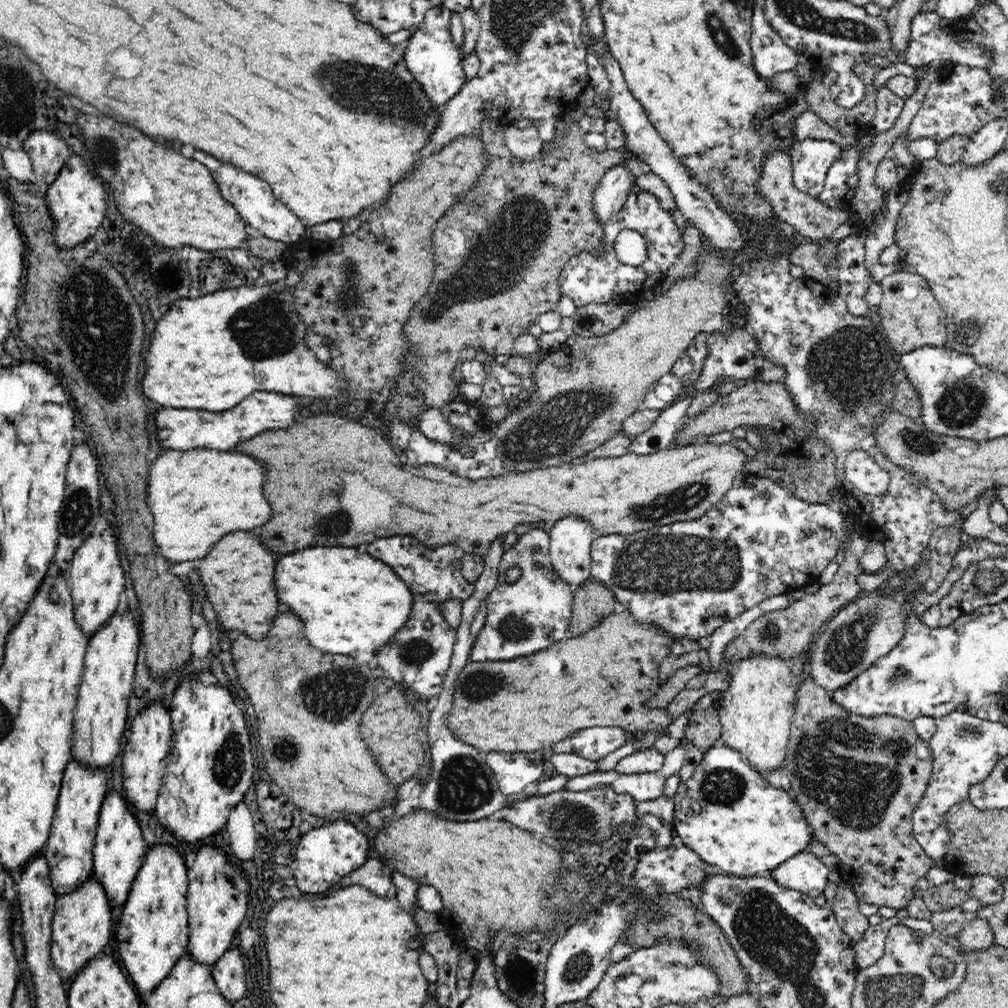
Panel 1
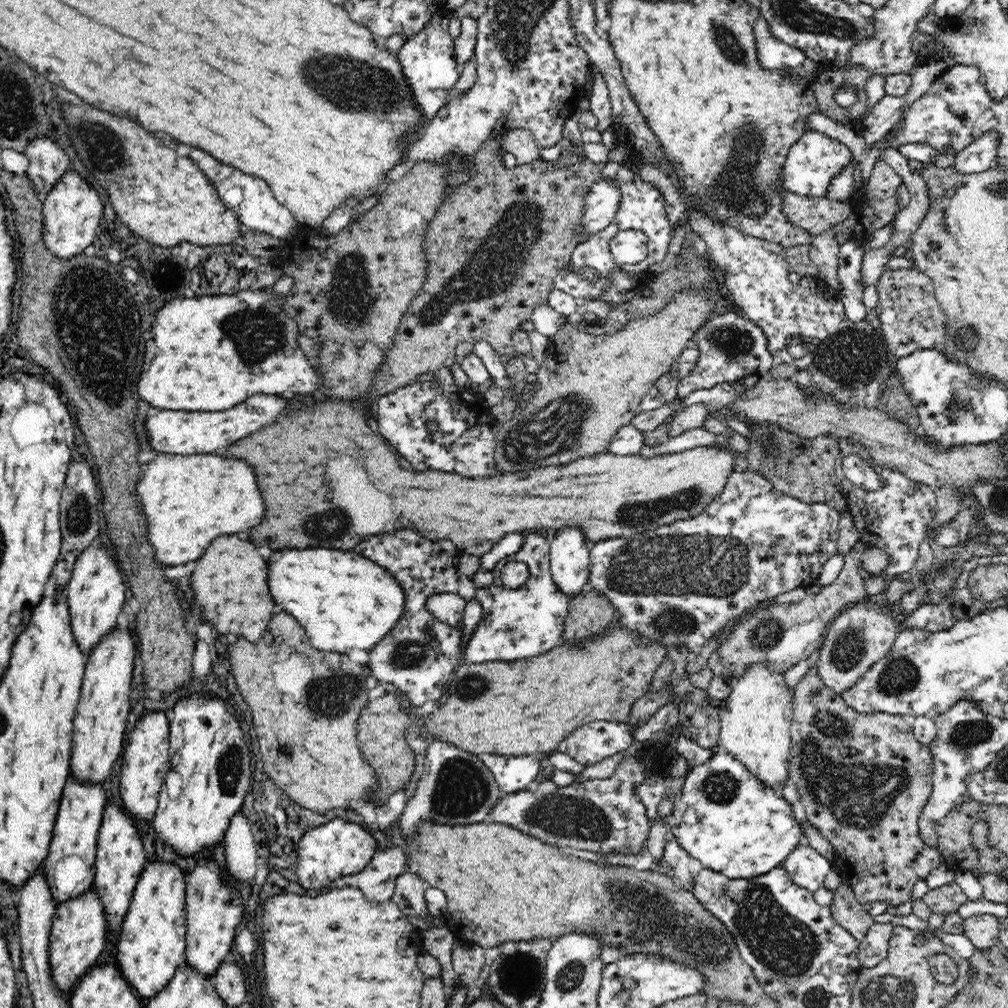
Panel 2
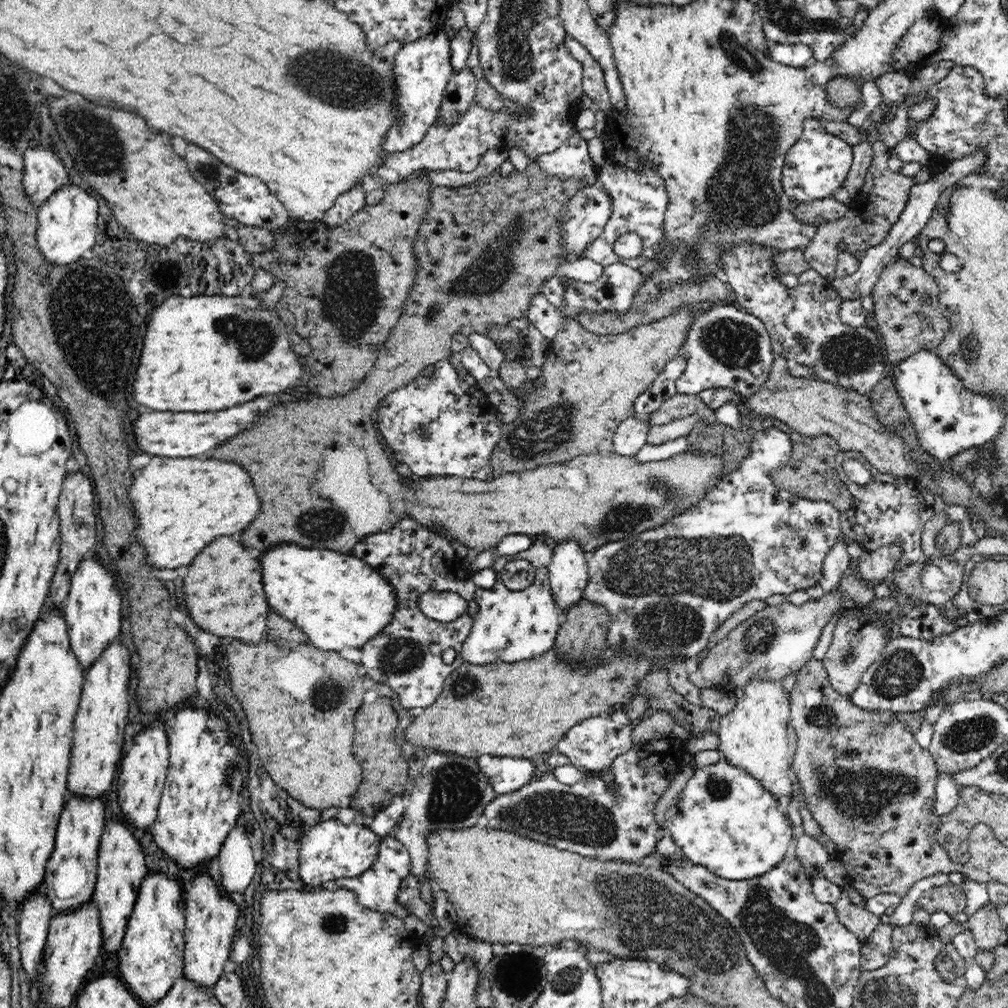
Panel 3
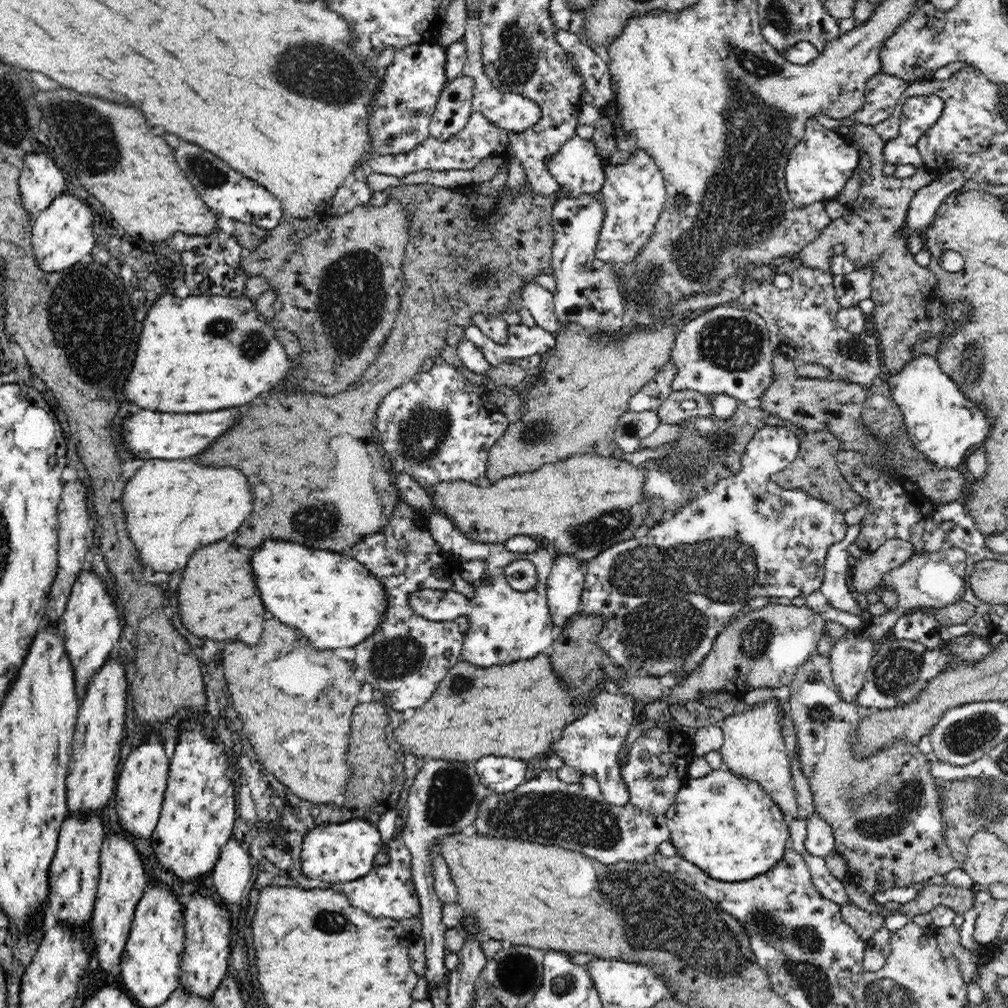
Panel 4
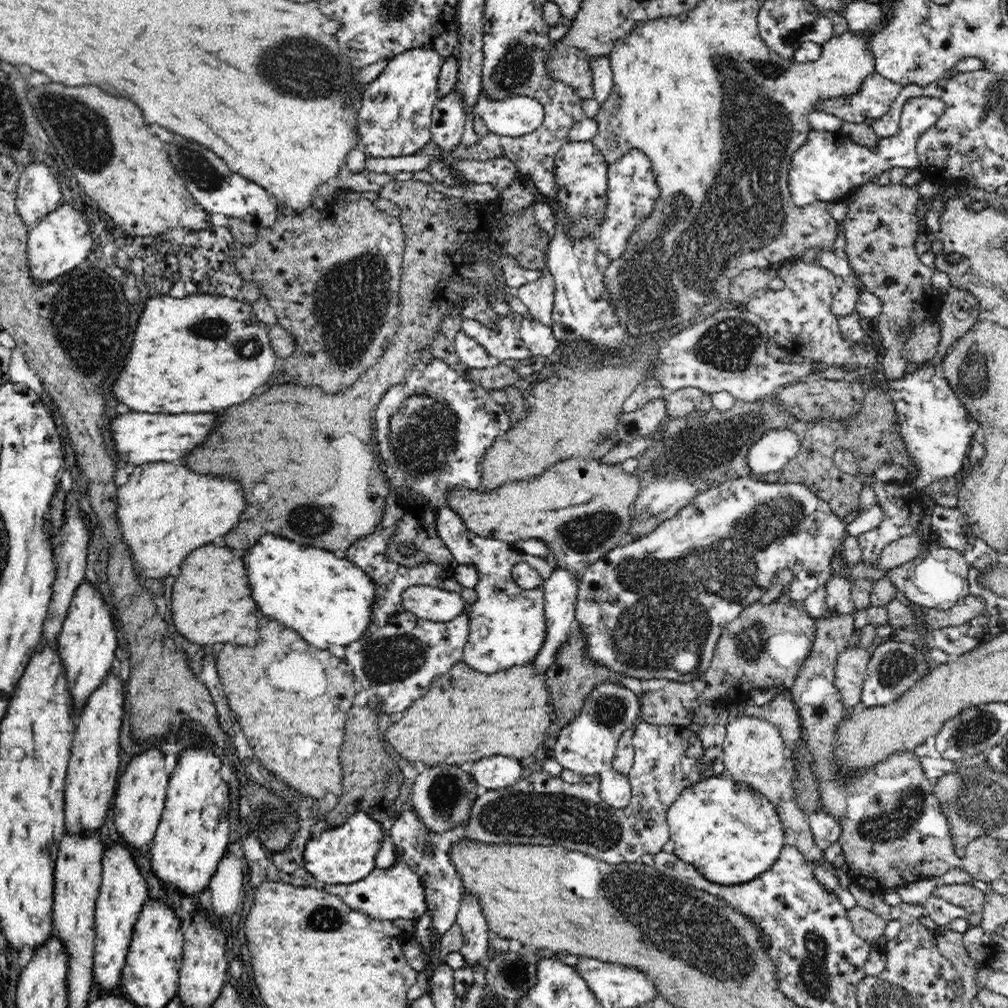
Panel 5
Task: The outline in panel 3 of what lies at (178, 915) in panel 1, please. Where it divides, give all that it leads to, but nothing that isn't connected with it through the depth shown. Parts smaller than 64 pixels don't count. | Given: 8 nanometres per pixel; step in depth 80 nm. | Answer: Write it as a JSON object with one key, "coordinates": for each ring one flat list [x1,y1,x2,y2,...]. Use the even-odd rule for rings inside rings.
{"coordinates":[[158,868,145,876,141,892,138,893,133,911,126,926,121,948,117,950,118,970,129,991,144,1004,157,1004,172,990,177,978,183,976,183,954,185,950,185,899,178,880,168,876,166,870]]}

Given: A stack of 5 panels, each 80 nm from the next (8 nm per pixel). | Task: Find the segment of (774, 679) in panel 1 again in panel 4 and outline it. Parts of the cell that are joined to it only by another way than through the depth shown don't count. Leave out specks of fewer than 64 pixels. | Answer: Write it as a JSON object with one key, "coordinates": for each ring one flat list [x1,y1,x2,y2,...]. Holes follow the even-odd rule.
{"coordinates":[[771,698,761,708,753,706,746,712,731,715,724,719,721,729,723,745,719,749,725,768,735,775,756,781,767,795,780,806,782,814,791,814,793,818,804,817,796,803,796,791,790,774,790,759,786,752,782,727,778,723,780,701]]}

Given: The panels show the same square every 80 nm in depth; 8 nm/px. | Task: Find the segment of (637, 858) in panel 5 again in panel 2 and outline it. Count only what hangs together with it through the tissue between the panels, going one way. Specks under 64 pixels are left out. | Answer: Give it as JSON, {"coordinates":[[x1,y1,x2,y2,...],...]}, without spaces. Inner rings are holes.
{"coordinates":[[660,741,649,746,642,746,634,756,622,758,622,764,616,766,613,776,607,779,600,777,592,780,576,782,568,786,556,786,553,780,546,780,538,786,536,792,514,792,503,794,498,804,490,810,494,822,510,824,548,844,560,844,578,851,598,852,640,852,646,842,650,824,647,810,640,802,635,788,645,781,652,772,664,768,658,764,664,760,670,762,670,756,660,754,676,754,674,748,666,748]]}

